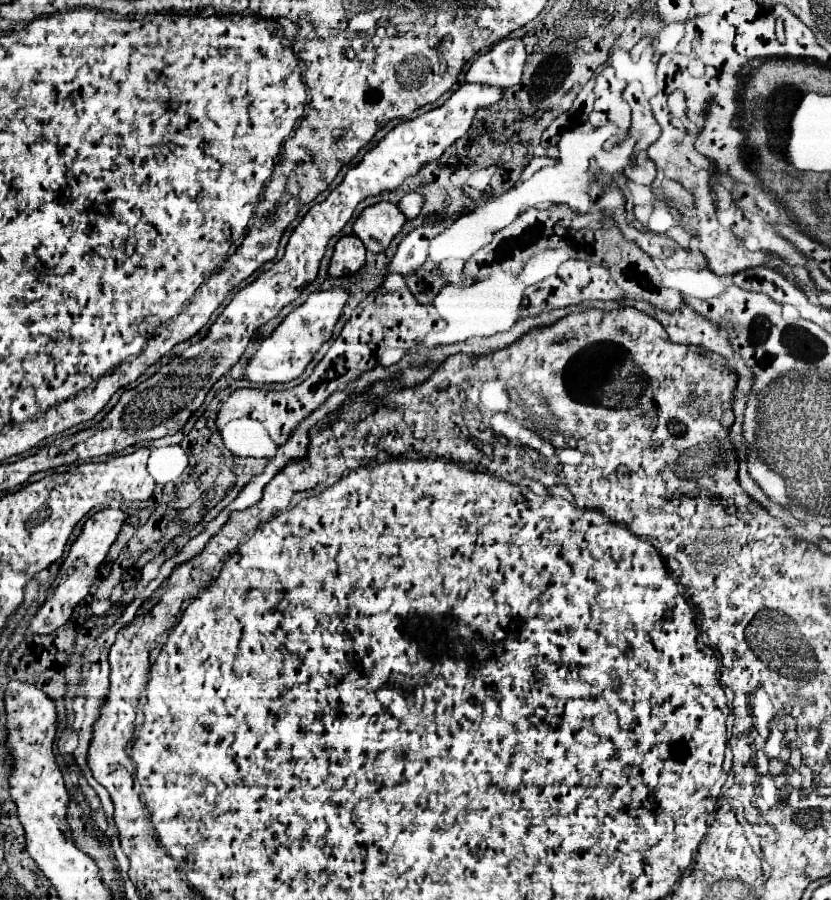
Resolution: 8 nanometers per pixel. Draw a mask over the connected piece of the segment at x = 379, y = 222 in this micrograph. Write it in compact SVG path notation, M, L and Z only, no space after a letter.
M378 202L368 206L354 222L354 234L362 240L366 250L380 252L402 230L406 216L392 202Z

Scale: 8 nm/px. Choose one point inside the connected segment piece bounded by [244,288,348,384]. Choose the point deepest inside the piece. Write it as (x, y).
(284, 355)

